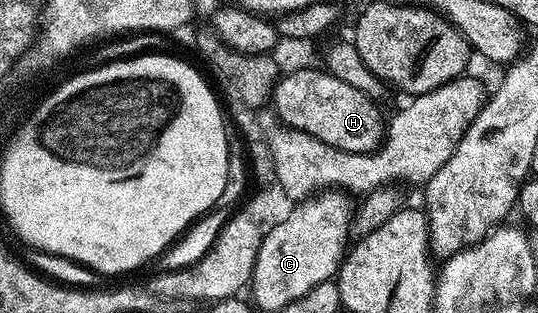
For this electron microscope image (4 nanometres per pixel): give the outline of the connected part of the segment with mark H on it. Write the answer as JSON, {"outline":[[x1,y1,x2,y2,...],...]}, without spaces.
{"outline":[[308,69,306,71,282,74,273,87,271,107,277,110,286,128,302,131,335,149,351,153,376,151,381,146,387,126,381,120,381,111,370,96,359,89,351,89,339,77,331,77,324,70]]}

